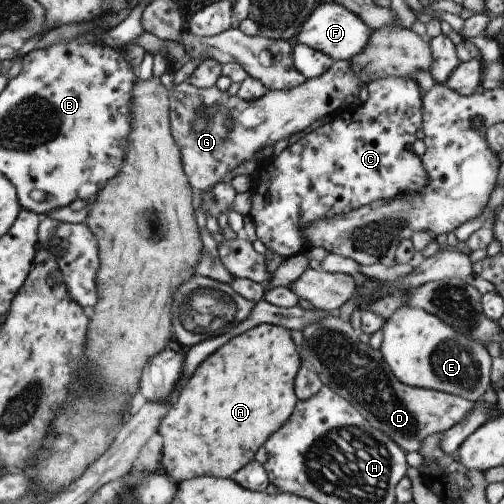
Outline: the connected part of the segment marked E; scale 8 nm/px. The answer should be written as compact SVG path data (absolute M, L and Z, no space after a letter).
M401 304L385 320L381 331L379 354L402 385L445 392L471 402L476 402L491 385L491 356L485 345L425 310Z

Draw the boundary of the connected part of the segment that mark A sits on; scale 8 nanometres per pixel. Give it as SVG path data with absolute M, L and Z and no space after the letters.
M259 324L219 346L195 368L159 424L162 472L171 476L175 483L198 476L230 479L239 468L254 461L257 449L293 412L297 402L293 380L301 362L289 330L273 324Z

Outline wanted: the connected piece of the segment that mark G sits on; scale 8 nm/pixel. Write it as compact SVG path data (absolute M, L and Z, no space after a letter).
M333 61L326 72L320 76L306 79L303 84L288 90L267 91L257 100L243 102L237 96L229 96L215 85L209 88L197 88L187 80L177 83L168 91L168 121L170 133L180 152L181 168L194 192L203 191L218 183L229 170L239 166L245 160L253 159L253 154L263 146L273 146L275 142L289 139L294 134L307 130L317 119L336 112L347 96L361 97L366 83L361 82L351 70L348 61Z

